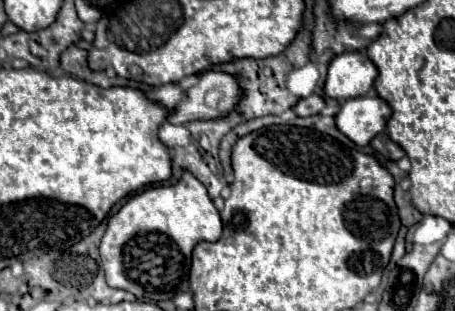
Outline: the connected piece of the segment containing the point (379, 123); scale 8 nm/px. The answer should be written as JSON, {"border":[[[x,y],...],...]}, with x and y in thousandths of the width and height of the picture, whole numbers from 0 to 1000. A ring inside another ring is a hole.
{"border":[[[800,305],[756,325],[738,370],[738,402],[782,466],[809,466],[818,441],[844,421],[857,370],[862,350],[840,312]]]}

